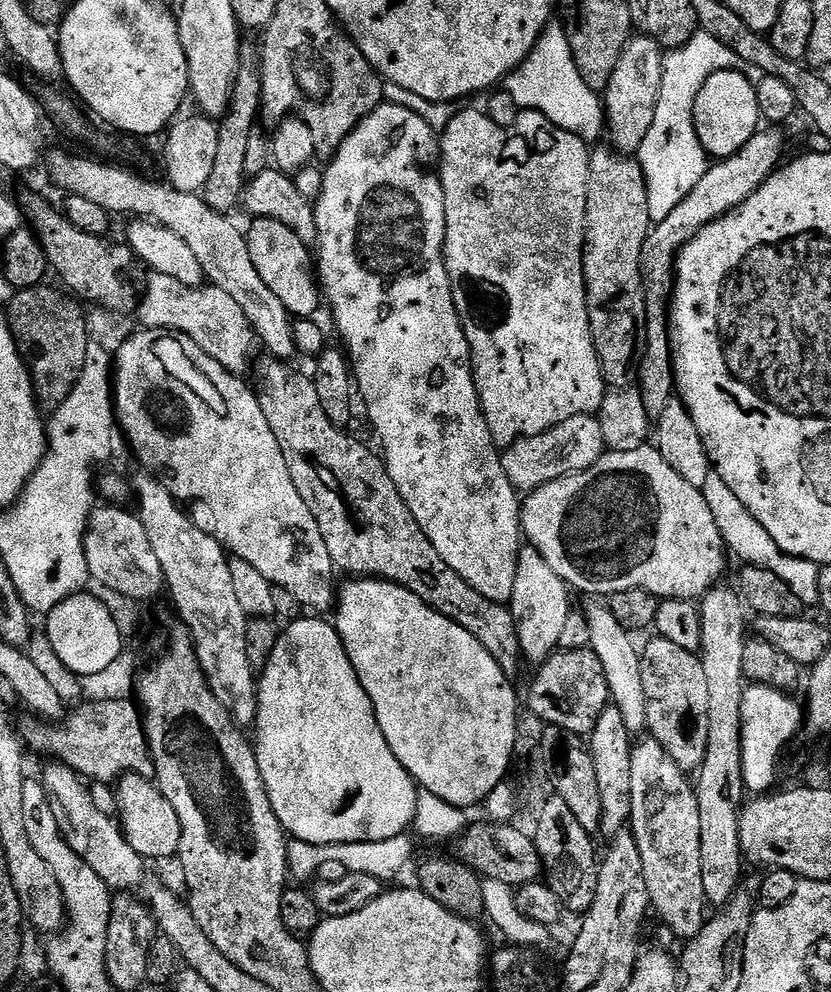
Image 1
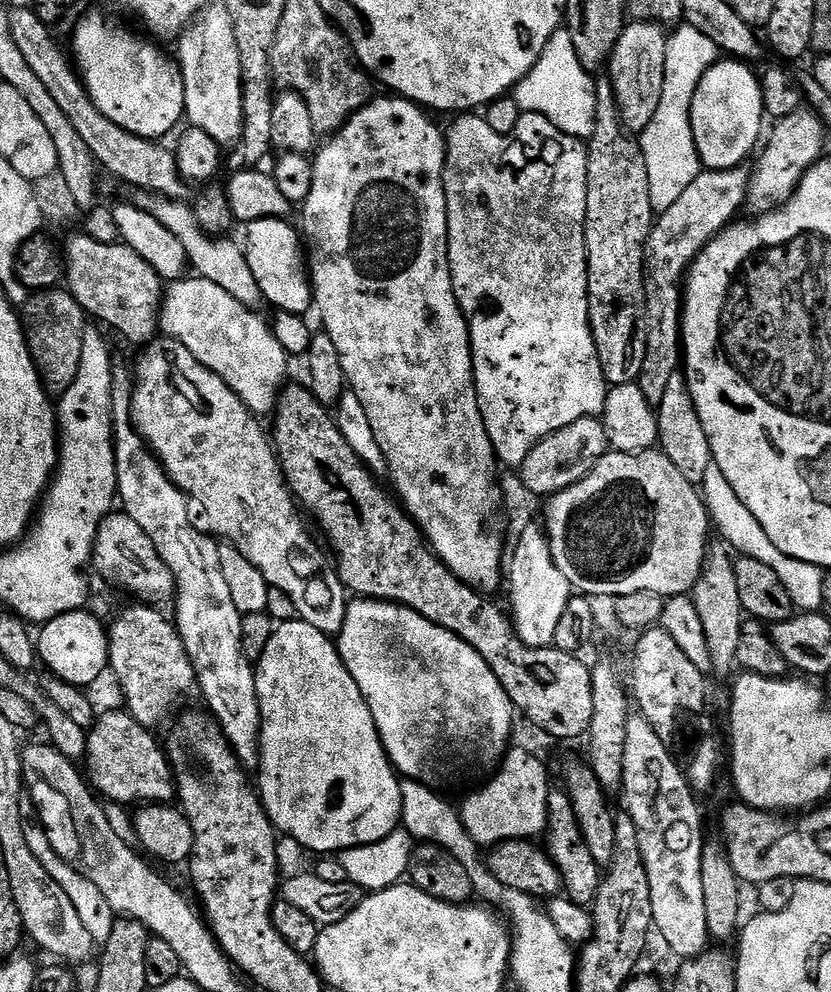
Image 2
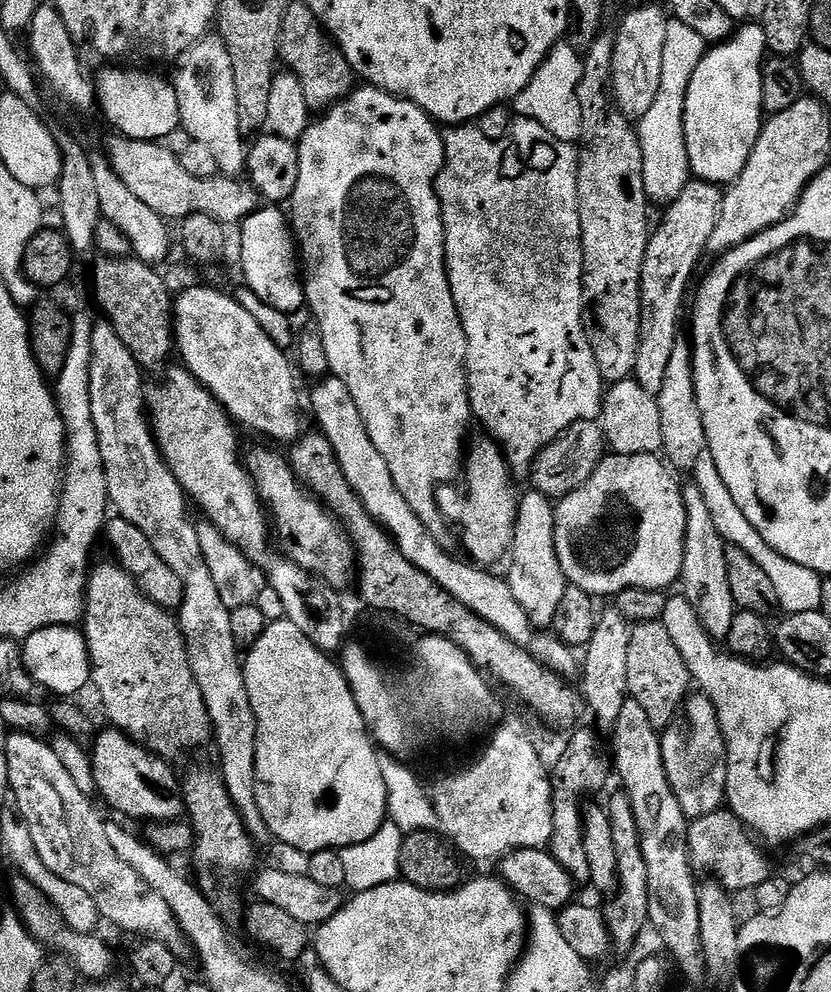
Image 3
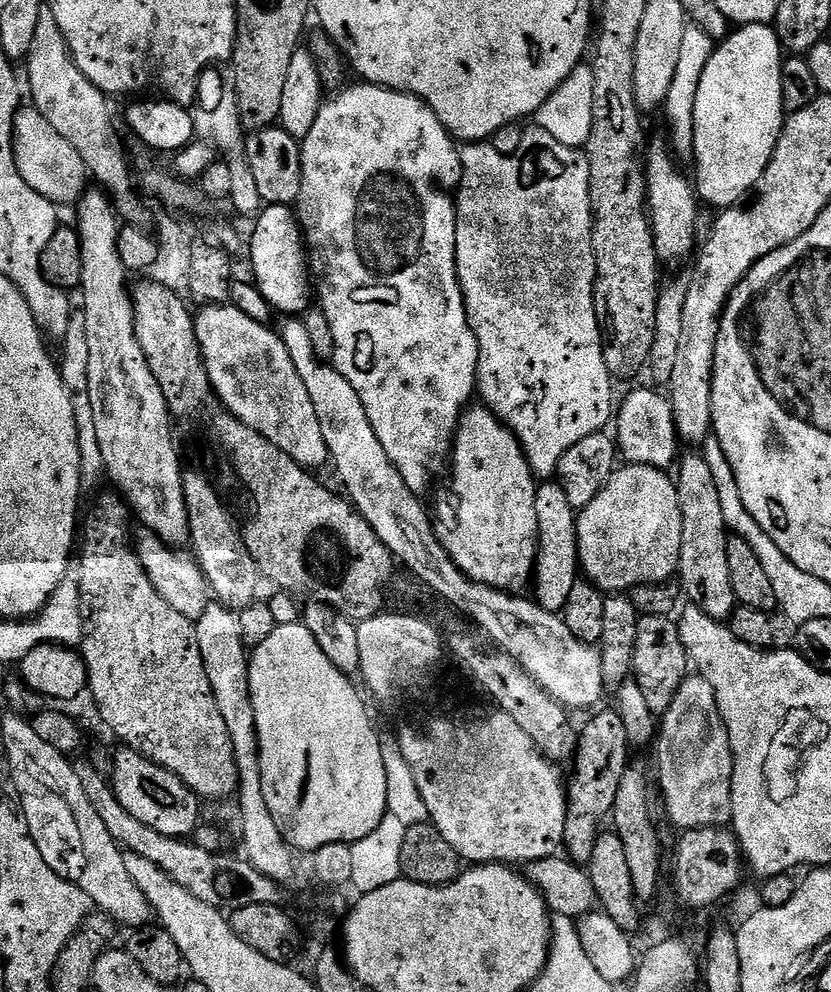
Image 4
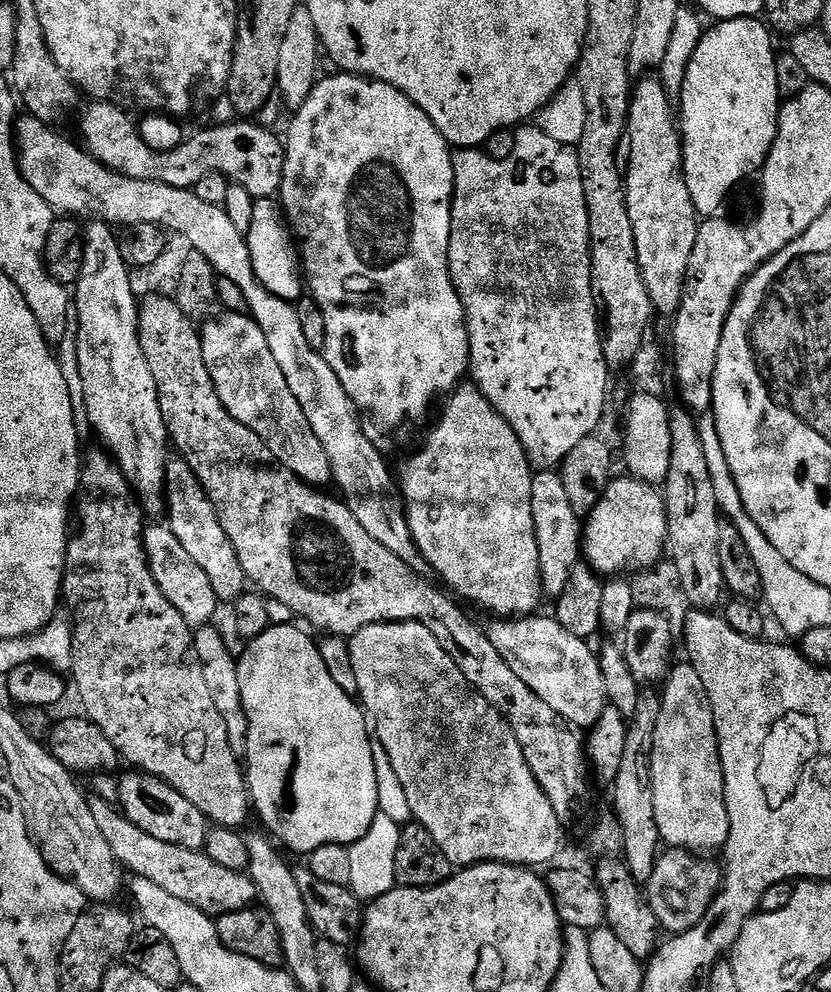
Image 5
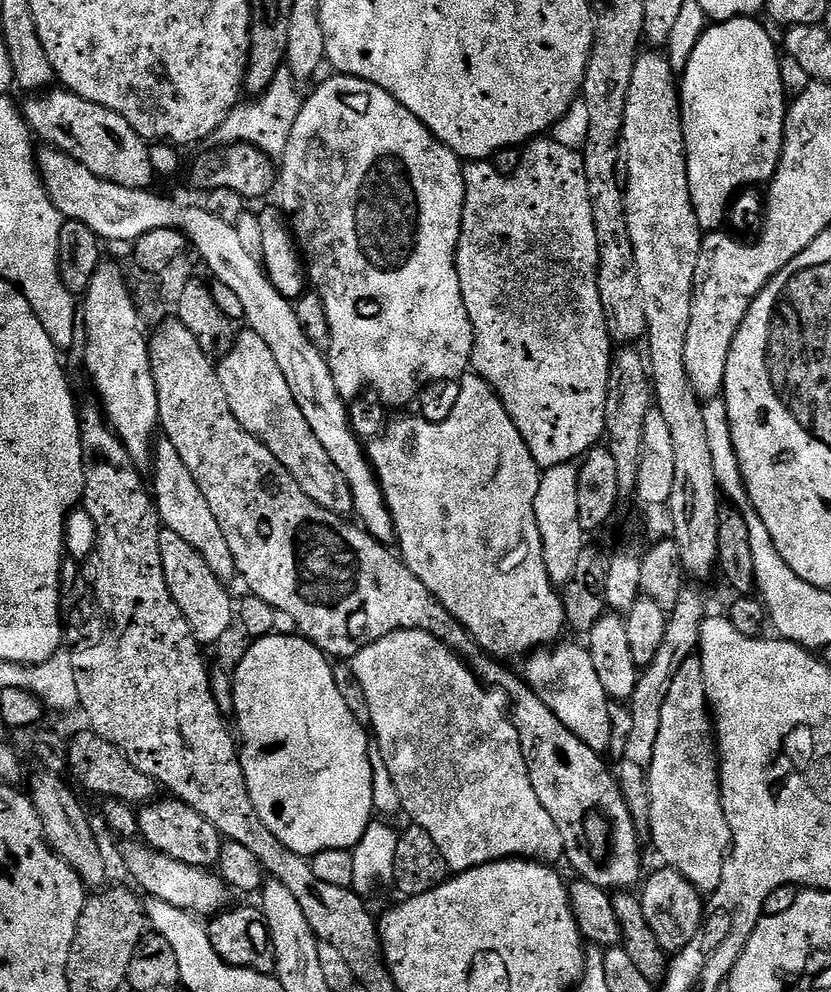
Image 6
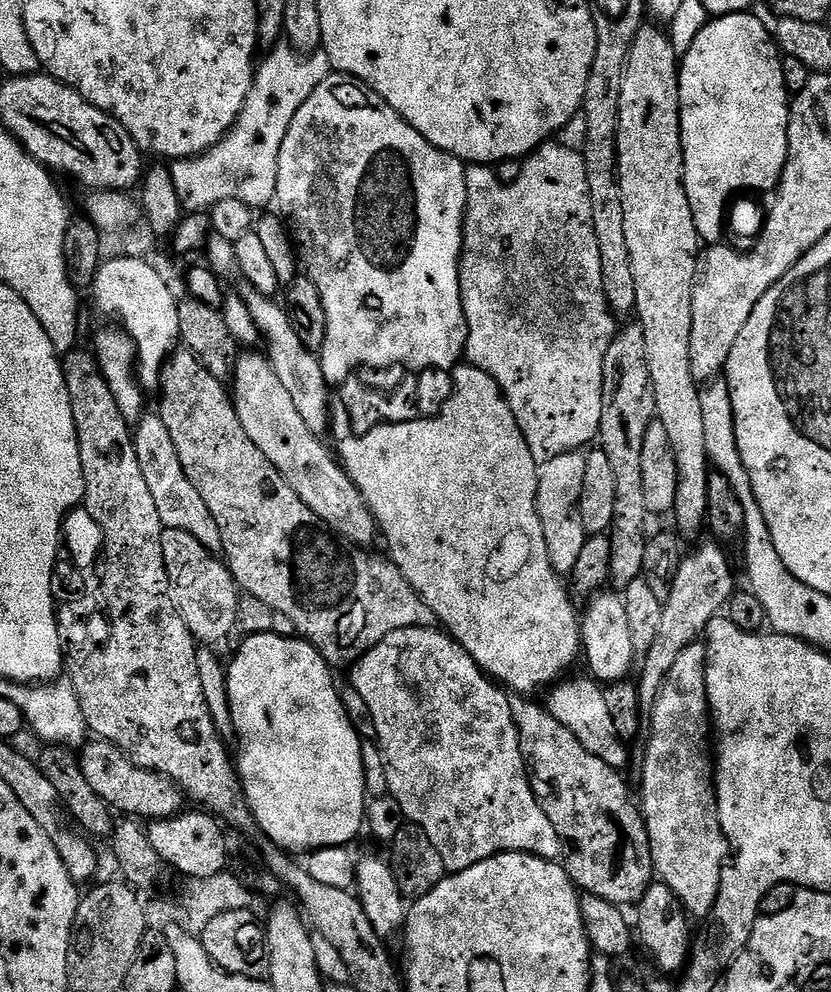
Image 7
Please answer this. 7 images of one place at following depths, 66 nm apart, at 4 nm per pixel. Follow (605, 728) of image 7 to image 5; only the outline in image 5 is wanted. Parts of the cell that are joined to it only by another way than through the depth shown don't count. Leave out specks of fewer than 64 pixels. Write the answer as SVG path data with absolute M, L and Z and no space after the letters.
M533 614L523 618L492 618L486 624L490 642L506 658L506 666L569 724L580 730L591 730L602 718L608 699L604 689L599 655L592 644L574 638L570 630L562 630L551 615Z

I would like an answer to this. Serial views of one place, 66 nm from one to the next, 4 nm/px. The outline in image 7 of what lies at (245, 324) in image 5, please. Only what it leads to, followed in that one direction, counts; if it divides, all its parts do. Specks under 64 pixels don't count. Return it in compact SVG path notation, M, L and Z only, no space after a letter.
M241 355L231 377L230 388L234 393L238 422L242 422L242 430L250 434L250 442L254 442L254 446L258 446L258 450L270 458L294 494L298 494L298 498L302 498L302 502L306 502L306 506L318 514L320 521L352 546L369 546L378 540L376 519L367 502L334 455L333 449L329 445L328 449L323 444L325 441L314 435L310 426L306 426L286 386L282 386L278 374L274 374L267 355Z

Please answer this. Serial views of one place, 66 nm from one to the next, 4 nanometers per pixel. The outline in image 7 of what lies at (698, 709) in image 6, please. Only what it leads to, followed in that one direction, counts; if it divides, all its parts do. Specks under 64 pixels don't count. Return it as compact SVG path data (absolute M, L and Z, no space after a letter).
M697 642L686 646L686 650L682 650L678 662L674 662L674 667L670 669L670 674L666 678L666 682L660 691L658 702L654 706L654 710L650 713L652 720L652 733L648 736L648 753L644 756L644 800L642 799L642 811L644 813L644 825L648 831L650 838L650 850L652 851L652 866L655 875L666 885L670 886L670 890L674 890L674 894L682 902L684 911L689 917L704 916L711 917L715 908L715 902L718 898L720 890L720 879L726 867L726 861L730 856L728 847L728 839L724 837L724 831L720 825L718 818L718 802L716 801L716 774L714 771L714 725L710 719L708 710L708 695L706 694L706 662L708 661L708 649L703 643Z

